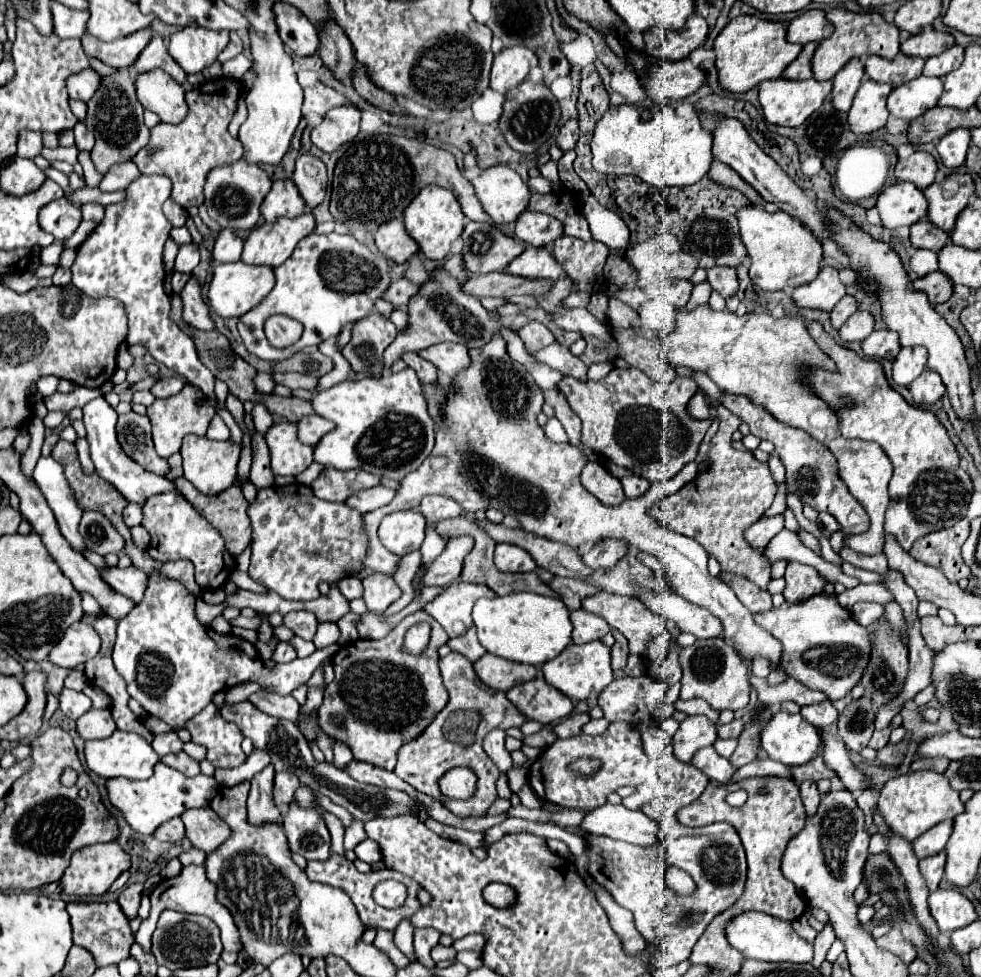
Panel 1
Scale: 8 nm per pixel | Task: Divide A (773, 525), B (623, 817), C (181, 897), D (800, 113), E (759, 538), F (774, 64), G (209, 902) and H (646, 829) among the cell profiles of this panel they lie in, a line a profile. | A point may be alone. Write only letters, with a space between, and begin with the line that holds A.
A E
B H
C G
D
F

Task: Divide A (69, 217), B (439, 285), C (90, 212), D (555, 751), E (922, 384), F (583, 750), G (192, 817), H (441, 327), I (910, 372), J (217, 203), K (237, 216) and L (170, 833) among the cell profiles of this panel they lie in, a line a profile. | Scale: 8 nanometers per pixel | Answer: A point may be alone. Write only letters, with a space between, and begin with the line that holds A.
A
B H
C
D F
E
G
I
J K
L

